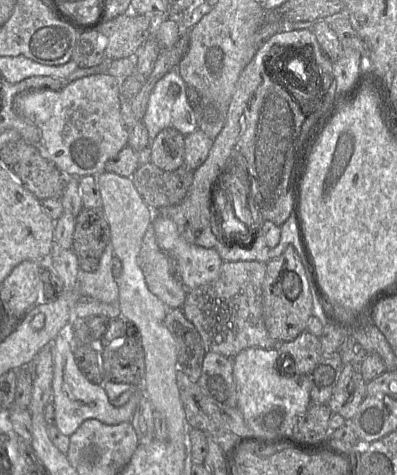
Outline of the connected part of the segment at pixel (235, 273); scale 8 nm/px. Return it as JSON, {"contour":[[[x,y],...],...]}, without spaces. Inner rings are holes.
{"contour":[[[224,261],[216,281],[187,290],[181,309],[197,329],[205,352],[234,358],[249,347],[271,349],[279,344],[270,337],[264,324],[262,283],[265,273],[265,262]]]}

